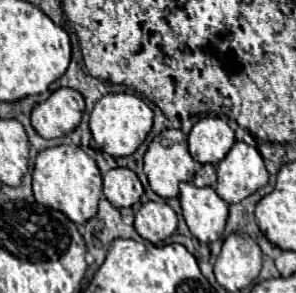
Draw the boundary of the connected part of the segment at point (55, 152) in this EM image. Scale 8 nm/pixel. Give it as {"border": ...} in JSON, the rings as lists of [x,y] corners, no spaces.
{"border":[[[53,146],[39,152],[33,168],[33,194],[43,206],[51,206],[71,218],[75,224],[85,224],[97,214],[103,180],[93,158],[89,158],[79,146]]]}

